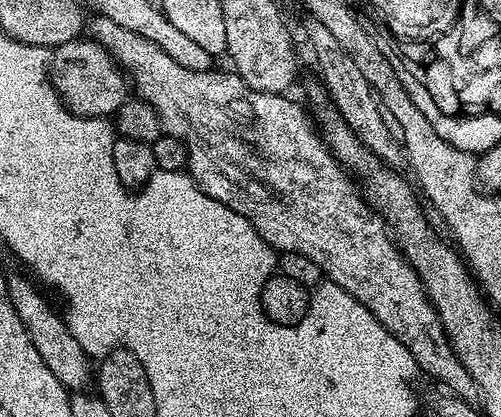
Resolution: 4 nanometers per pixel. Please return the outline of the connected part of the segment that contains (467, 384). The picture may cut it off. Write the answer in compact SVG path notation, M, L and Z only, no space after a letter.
M97 16L95 21L95 41L130 78L135 96L158 111L161 130L184 144L188 152L187 172L203 193L210 195L210 199L218 199L218 203L226 203L230 211L238 211L238 215L245 217L273 249L314 259L321 274L342 287L342 291L354 295L354 299L358 299L358 303L362 303L362 307L366 307L366 311L370 311L370 315L374 315L374 319L414 355L417 366L421 370L428 369L434 380L448 388L445 390L465 399L477 396L474 379L452 350L420 276L400 252L384 218L365 201L357 182L328 150L313 118L304 114L298 102L282 93L254 91L232 71L224 74L186 71L186 67L178 67L162 47L150 43L150 39L142 39L142 35L134 35L134 31L126 31L126 27L118 27L118 23L102 16Z

